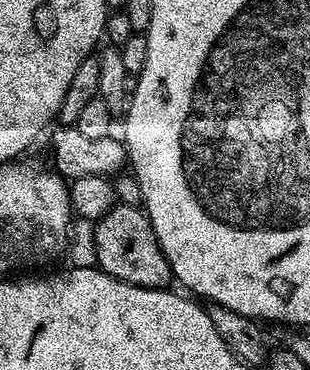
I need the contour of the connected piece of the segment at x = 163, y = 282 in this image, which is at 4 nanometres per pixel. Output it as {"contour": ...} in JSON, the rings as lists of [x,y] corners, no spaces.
{"contour":[[[118,202],[111,211],[95,224],[95,250],[97,251],[96,267],[128,284],[140,288],[168,289],[175,277],[163,250],[157,241],[157,235],[148,216],[140,207]]]}

